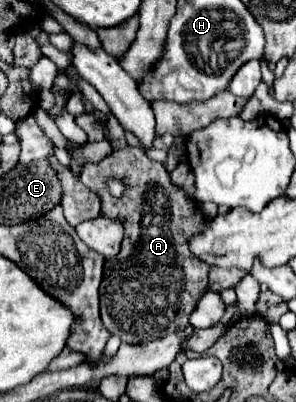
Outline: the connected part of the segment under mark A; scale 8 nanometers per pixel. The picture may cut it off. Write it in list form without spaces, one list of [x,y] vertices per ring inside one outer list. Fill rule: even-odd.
[[[132,146],[114,150],[98,164],[86,164],[80,182],[100,198],[102,216],[122,220],[124,224],[120,254],[106,260],[100,286],[104,328],[120,336],[126,344],[146,344],[188,326],[198,298],[208,290],[210,266],[202,266],[186,246],[186,238],[190,238],[194,230],[202,230],[202,208],[192,202],[182,188],[172,184],[170,174],[160,162],[150,160],[140,148]],[[110,166],[120,166],[126,184],[120,198],[110,196],[106,186]]]

